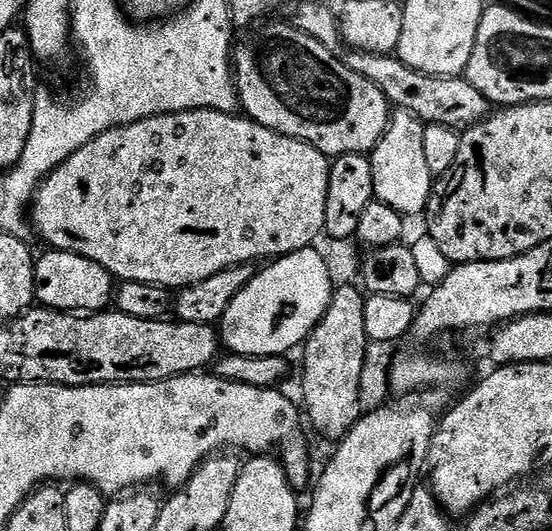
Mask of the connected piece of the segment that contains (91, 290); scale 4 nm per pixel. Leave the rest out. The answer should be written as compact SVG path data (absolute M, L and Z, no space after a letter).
M49 248L44 252L48 253L39 254L34 267L36 301L43 308L87 315L107 310L113 304L114 278L106 267L94 263L94 259L86 259L65 249Z

